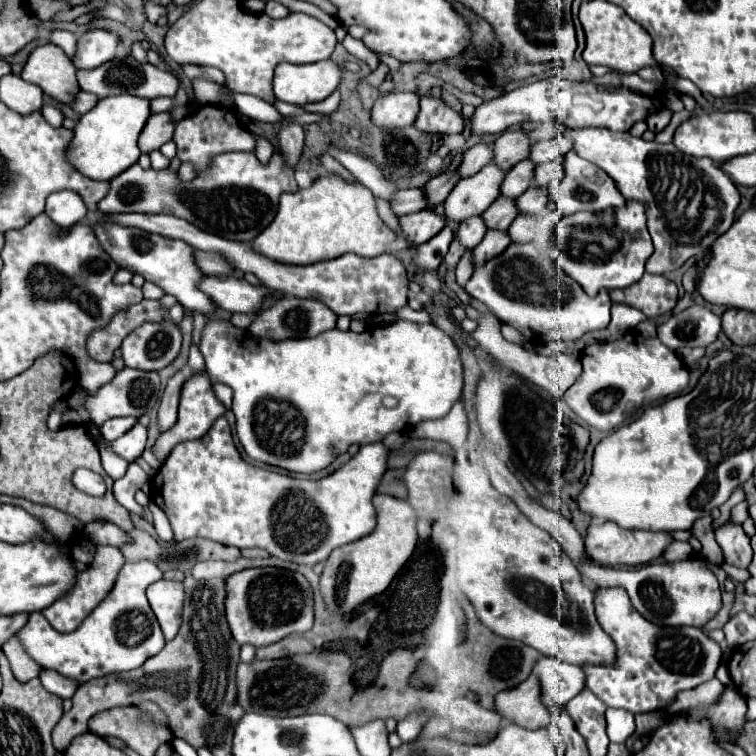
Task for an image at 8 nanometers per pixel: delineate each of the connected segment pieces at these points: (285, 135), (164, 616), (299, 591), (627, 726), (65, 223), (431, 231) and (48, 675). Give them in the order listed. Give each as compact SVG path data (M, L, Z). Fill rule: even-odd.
M284 120L278 136L280 136L280 144L282 144L282 156L294 168L298 164L300 154L302 154L304 128L302 128L302 124L298 124L294 120Z
M162 578L148 586L146 596L162 626L166 640L172 640L178 634L178 628L182 624L182 606L184 606L182 582Z
M248 568L228 578L226 616L238 644L272 644L290 634L304 634L314 624L314 598L310 582L284 568Z
M608 708L606 710L606 722L608 722L606 730L608 730L610 742L626 742L634 734L634 730L636 730L632 712Z
M60 190L46 198L46 214L62 228L70 228L86 218L84 200L72 190Z
M426 208L414 214L400 216L400 226L408 240L412 240L414 244L424 244L446 226L446 218L436 214L432 208Z
M42 670L42 672L40 672L40 682L42 682L42 686L44 686L48 692L60 696L62 700L72 698L72 694L74 694L76 688L78 688L78 684L76 684L74 680L64 678L64 676L56 674L54 670Z

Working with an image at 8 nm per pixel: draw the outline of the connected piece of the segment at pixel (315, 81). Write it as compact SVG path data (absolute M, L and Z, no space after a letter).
M332 58L314 64L280 64L274 72L274 96L304 106L328 98L342 82L342 66Z

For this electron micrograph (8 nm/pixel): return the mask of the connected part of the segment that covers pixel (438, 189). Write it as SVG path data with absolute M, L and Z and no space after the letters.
M450 170L450 172L442 172L434 178L430 178L430 182L424 186L424 190L428 192L428 200L430 200L430 206L434 204L440 204L448 198L448 194L452 192L452 188L458 184L460 180L460 174L458 170Z

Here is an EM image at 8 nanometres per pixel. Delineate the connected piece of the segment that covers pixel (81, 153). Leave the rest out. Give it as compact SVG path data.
M132 94L108 96L86 112L74 128L74 140L68 146L68 160L76 170L84 172L92 180L112 180L126 168L138 162L140 148L138 136L150 116L150 100Z

